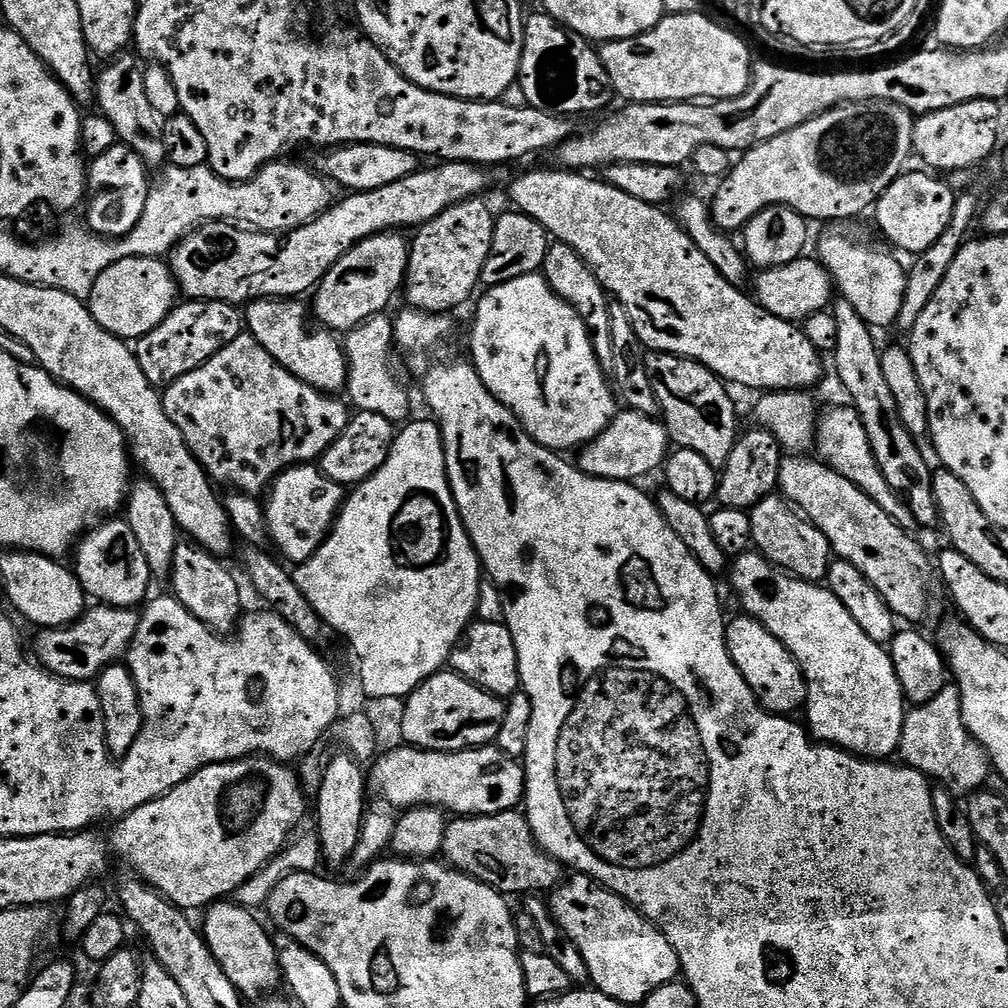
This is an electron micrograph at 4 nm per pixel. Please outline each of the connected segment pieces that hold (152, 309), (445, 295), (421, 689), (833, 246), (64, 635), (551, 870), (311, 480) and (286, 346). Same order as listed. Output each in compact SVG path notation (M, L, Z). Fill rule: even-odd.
M122 258L122 262L114 262L110 270L102 270L102 274L98 274L86 303L90 314L94 314L94 322L98 322L102 330L114 334L119 340L135 342L150 334L150 330L162 323L176 307L176 279L163 259Z
M477 198L475 200L467 200L466 202L458 202L454 206L450 206L442 214L438 214L438 218L434 218L430 222L420 225L415 229L414 235L411 237L410 247L408 249L408 273L404 275L404 286L402 289L403 295L408 295L407 303L411 307L417 308L419 312L434 312L437 314L452 314L455 313L455 308L460 308L472 296L472 291L475 288L481 287L480 275L482 274L482 266L486 266L486 258L490 254L490 246L494 238L494 226L496 225L496 216L494 212L488 209L487 199Z
M441 670L435 672L426 682L422 682L415 690L404 700L405 718L402 721L403 739L407 741L411 747L424 748L428 752L460 752L464 748L482 748L491 745L496 739L498 730L502 727L502 718L504 717L505 701L498 696L491 696L486 690L482 690L478 686L474 686L464 676L459 676L458 673L451 670Z
M832 232L820 240L818 259L832 278L839 295L858 310L858 314L869 326L876 324L895 325L898 310L902 310L902 298L906 294L908 274L905 265L900 265L893 253L879 252L872 244L863 244L852 236Z
M97 603L92 607L67 628L37 631L34 656L40 667L64 680L92 682L111 664L127 657L134 634L138 634L140 612L136 608L116 608L113 604Z
M513 810L499 812L493 816L462 816L448 820L448 829L444 835L444 847L442 856L451 867L458 872L465 872L478 882L490 886L495 892L509 894L508 892L528 892L524 894L551 893L561 883L562 865L560 861L553 860L540 843L536 841L536 835L528 824L527 815L523 811Z
M307 463L295 465L280 473L267 496L266 530L270 540L280 547L279 555L285 561L293 560L293 565L299 566L305 564L324 545L324 540L344 506L346 488L326 478L319 467Z
M265 298L253 300L246 308L246 328L290 374L305 380L311 388L319 392L340 394L348 387L348 355L344 353L344 345L333 333L323 326L311 328L307 316L310 308L300 298Z

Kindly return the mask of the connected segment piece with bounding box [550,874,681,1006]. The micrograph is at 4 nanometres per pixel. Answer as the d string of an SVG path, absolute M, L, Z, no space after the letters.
M576 874L573 877L573 880L565 879L551 893L550 907L556 925L578 950L582 950L596 991L625 1006L643 1005L644 999L654 994L654 990L673 983L681 975L674 946L666 942L659 928L615 892L597 884L590 876Z

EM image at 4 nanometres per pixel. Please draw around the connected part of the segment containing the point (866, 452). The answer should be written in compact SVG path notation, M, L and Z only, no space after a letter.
M845 404L845 406L838 406L826 413L824 411L821 413L817 421L817 450L820 454L819 459L823 463L834 469L844 480L859 486L868 497L874 499L874 502L882 510L886 511L887 516L896 524L911 532L917 529L918 525L913 512L908 509L907 503L902 501L901 497L886 482L877 460L873 456L873 451L870 450L869 438L866 437L861 416L857 414L855 408Z

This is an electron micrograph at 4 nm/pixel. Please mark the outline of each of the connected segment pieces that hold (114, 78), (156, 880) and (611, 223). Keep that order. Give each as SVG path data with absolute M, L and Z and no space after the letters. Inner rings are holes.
M121 54L111 62L105 63L104 69L99 69L95 103L100 104L99 111L114 126L117 141L132 148L134 154L138 154L140 161L149 169L159 169L168 159L166 146L162 142L165 117L160 116L154 106L150 106L144 81L145 65L141 57L136 54L128 55Z
M262 755L206 766L181 779L180 785L165 796L127 813L123 817L125 820L117 819L112 832L112 848L139 879L178 908L203 909L223 901L284 851L290 840L288 835L304 816L306 789L301 777L288 768L291 767L287 763Z
M571 170L555 171L522 173L508 192L511 207L537 220L553 241L578 250L590 270L594 270L598 282L602 282L605 292L624 307L645 349L696 360L732 386L741 384L744 388L790 392L812 390L819 382L824 372L820 365L822 356L810 346L810 338L806 338L803 327L770 314L745 289L736 289L726 282L663 207L638 202L638 198L622 194L622 190L604 183L603 179L591 180L588 177L591 175Z

